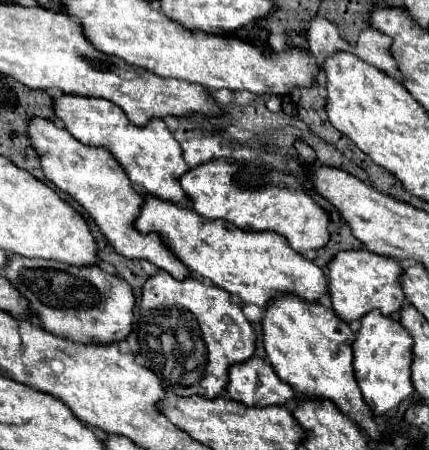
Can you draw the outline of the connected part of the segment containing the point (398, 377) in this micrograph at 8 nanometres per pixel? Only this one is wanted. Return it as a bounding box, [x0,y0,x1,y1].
[353,310,413,416]

